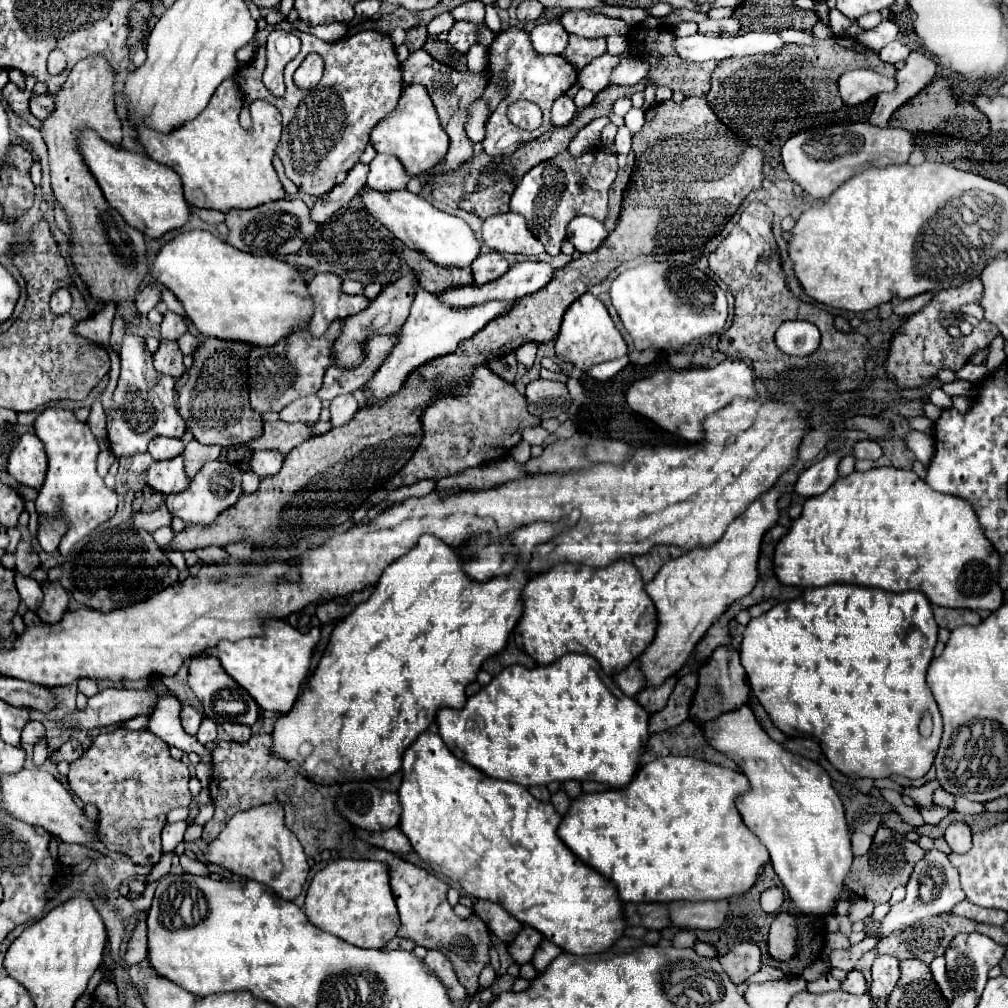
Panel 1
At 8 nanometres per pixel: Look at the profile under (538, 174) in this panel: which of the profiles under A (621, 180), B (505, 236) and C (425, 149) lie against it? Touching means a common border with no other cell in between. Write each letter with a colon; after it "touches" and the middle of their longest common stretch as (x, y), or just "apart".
A: touches (608, 195)
B: touches (529, 228)
C: apart

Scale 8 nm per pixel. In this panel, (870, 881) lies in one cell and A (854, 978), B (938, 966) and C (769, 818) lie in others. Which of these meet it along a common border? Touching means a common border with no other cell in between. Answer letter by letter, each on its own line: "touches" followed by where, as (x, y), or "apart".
A: apart
B: apart
C: touches (848, 873)

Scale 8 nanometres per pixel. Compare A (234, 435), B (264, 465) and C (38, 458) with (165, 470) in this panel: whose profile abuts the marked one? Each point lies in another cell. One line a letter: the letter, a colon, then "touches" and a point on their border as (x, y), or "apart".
A: apart
B: apart
C: apart

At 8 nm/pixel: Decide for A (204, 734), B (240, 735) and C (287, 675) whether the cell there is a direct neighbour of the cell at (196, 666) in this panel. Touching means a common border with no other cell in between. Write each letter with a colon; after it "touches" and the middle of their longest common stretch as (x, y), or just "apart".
A: touches (211, 719)
B: touches (237, 723)
C: touches (236, 681)

